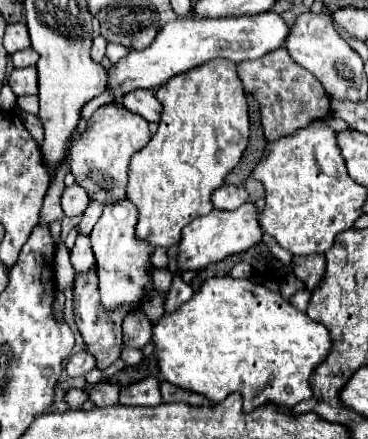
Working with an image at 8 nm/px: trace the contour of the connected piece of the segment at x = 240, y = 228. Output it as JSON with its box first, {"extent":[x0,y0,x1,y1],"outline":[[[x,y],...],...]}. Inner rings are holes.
{"extent":[179,202,263,270],"outline":[[[245,202],[241,208],[235,208],[233,212],[219,212],[211,210],[205,216],[199,216],[191,220],[183,228],[183,238],[179,244],[179,268],[181,270],[199,270],[207,264],[221,262],[229,254],[239,254],[261,242],[263,230],[257,222],[257,208],[253,202]]]}

